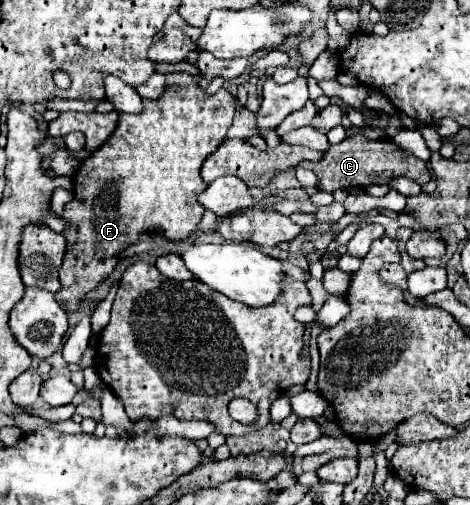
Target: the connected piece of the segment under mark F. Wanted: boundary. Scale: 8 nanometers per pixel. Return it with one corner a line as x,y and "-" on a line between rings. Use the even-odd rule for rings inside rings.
170,73
168,79
172,83
188,85
178,91
164,91
164,95
156,101
144,99
144,111
140,115
120,113
120,121
112,137
96,149
74,175
74,199
64,205
62,217
78,227
78,237
66,251
60,267
62,287
54,293
56,301
66,311
80,309
86,295
114,271
120,253
138,243
142,233
162,231
168,241
184,241
190,233
194,233
198,221
202,219
204,209
198,205
198,193
206,189
206,183
200,177
200,167
226,139
234,117
234,97
224,87
214,95
206,95
204,89
194,83
194,77
186,73

